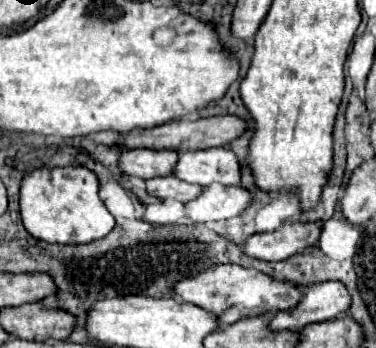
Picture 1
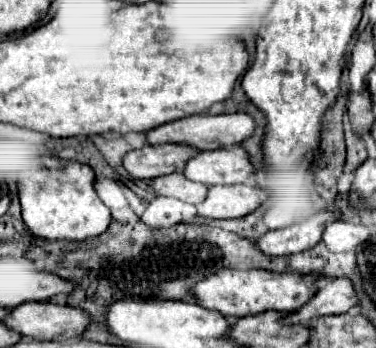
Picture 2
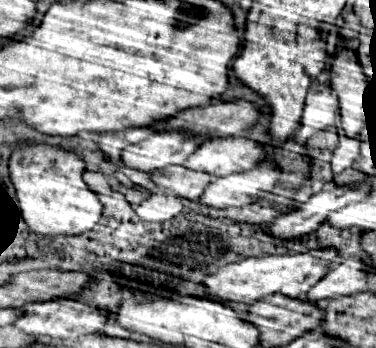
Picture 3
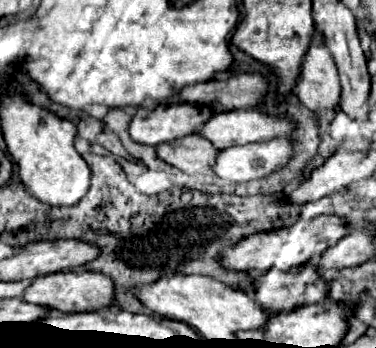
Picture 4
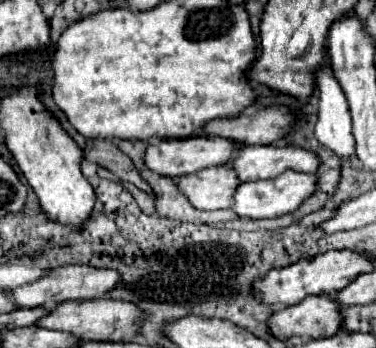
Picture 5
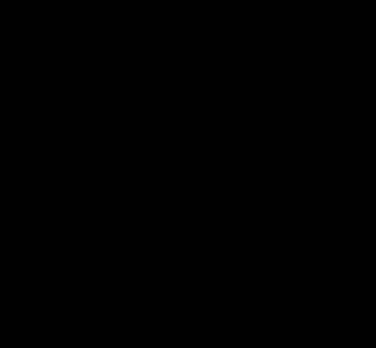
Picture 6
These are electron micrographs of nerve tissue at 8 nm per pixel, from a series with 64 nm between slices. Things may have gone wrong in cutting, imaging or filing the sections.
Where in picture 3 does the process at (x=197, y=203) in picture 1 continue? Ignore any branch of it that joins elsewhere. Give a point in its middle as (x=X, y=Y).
(x=234, y=191)

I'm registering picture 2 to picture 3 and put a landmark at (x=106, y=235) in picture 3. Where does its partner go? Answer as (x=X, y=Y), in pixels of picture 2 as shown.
(x=109, y=239)

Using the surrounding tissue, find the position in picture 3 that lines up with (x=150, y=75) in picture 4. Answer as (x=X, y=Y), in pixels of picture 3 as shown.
(x=153, y=101)

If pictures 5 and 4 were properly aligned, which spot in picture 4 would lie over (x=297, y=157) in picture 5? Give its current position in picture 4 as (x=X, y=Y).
(x=286, y=119)

